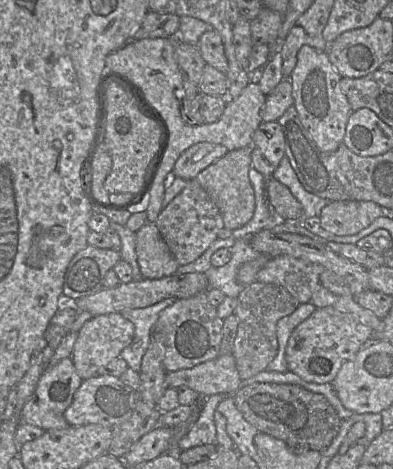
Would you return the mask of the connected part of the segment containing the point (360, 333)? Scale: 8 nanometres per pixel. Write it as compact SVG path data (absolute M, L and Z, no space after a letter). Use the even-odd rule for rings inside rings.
M334 307L317 308L293 330L286 347L287 368L305 381L331 383L341 366L373 339L373 333L349 313Z

